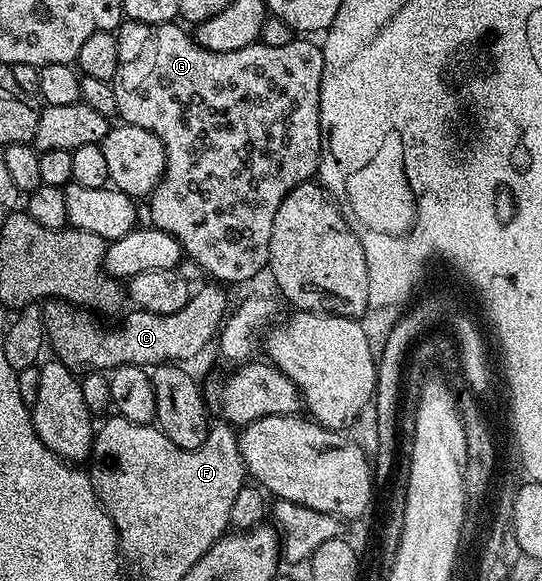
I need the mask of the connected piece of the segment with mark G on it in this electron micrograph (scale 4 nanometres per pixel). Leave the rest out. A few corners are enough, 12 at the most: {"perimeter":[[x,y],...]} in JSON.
{"perimeter":[[123,20],[117,116],[213,280],[270,264],[322,160],[321,48]]}

